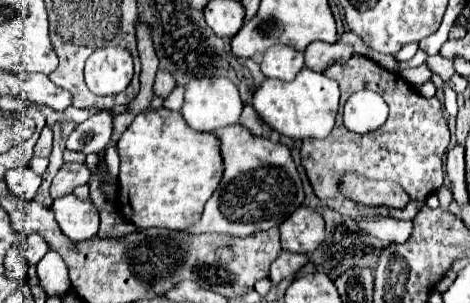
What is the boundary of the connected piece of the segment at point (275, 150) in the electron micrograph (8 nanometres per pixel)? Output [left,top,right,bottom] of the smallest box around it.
[186,125,304,237]

